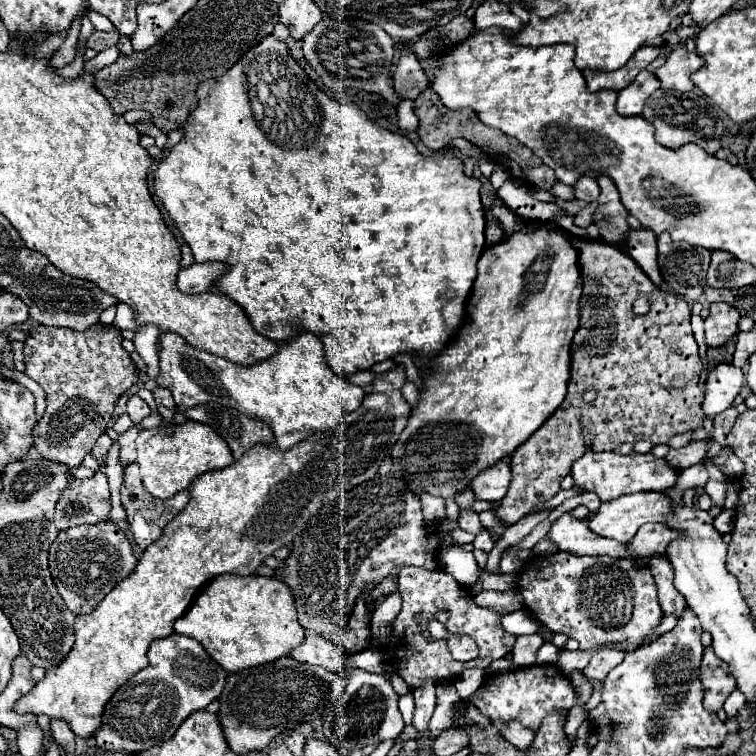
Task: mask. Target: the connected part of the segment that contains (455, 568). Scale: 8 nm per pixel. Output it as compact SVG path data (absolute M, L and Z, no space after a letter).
M454 546L450 548L444 556L442 556L442 568L452 574L462 586L472 588L482 574L482 568L478 566L478 562L474 560L472 552L466 552L462 546Z

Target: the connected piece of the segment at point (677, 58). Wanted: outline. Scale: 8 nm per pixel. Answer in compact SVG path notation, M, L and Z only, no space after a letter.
M676 48L668 60L654 70L656 78L662 82L664 90L678 90L688 92L694 88L690 76L704 66L704 58L696 52L688 52L686 48Z

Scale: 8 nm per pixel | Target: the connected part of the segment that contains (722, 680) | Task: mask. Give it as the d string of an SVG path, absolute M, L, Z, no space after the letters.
M704 648L700 664L700 682L704 686L704 708L708 712L718 712L724 700L736 690L736 680L728 674L728 666L716 658L710 648Z

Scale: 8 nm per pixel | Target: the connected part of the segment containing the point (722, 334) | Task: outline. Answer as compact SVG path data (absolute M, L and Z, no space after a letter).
M710 304L710 316L704 320L706 346L718 348L730 342L738 334L738 320L740 314L736 314L736 308L732 308L730 304Z

